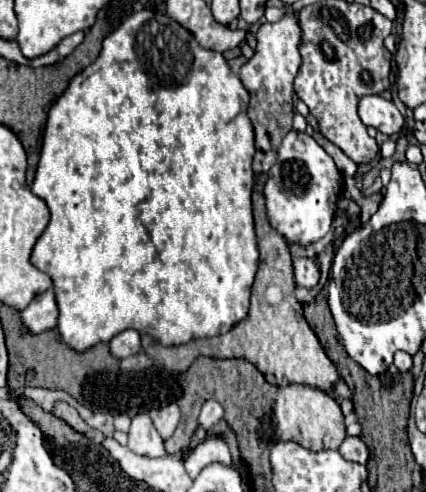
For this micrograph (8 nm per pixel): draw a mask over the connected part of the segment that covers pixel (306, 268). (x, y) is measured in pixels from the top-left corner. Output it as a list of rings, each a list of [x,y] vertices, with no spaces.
[[[299,257],[293,261],[293,271],[295,271],[295,283],[297,287],[305,289],[315,289],[321,277],[317,257]]]

